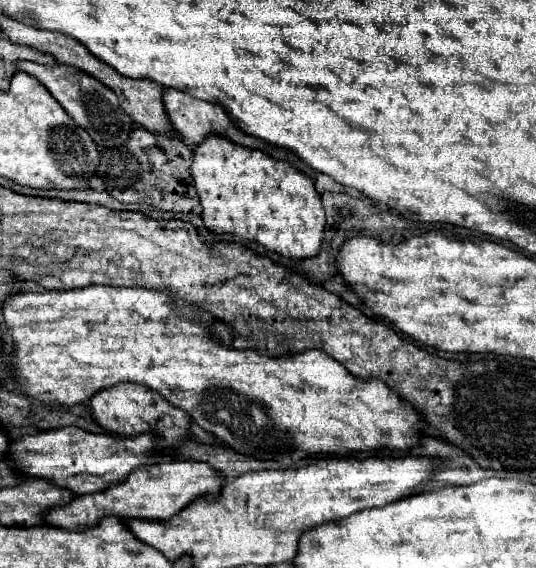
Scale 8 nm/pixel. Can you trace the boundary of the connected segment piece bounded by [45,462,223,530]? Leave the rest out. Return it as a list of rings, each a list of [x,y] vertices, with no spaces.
[[[161,462],[153,464],[153,468],[135,468],[129,478],[105,492],[75,496],[69,504],[61,504],[61,508],[53,508],[49,512],[47,524],[69,530],[85,530],[97,524],[101,516],[119,516],[119,518],[145,518],[145,520],[167,520],[181,512],[191,500],[213,494],[217,496],[223,480],[211,470],[209,464],[203,462]]]

